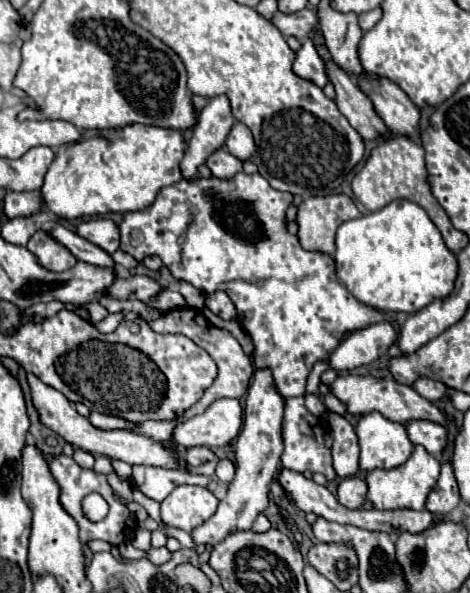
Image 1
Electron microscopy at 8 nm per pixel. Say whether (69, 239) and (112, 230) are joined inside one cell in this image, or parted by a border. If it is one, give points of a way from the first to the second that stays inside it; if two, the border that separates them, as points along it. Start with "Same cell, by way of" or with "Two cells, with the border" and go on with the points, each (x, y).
Two cells, with the border (74, 228), (80, 237), (97, 245), (112, 256)

